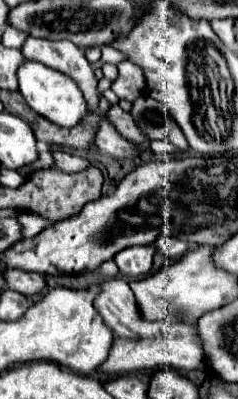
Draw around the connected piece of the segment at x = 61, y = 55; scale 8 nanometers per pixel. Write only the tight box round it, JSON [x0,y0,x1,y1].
[21,36,97,110]

